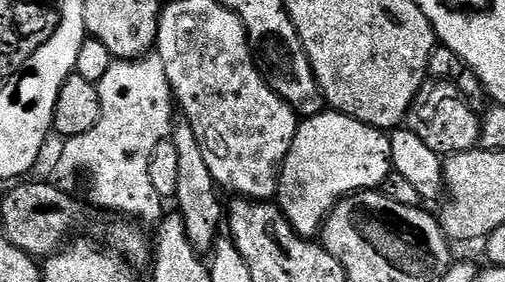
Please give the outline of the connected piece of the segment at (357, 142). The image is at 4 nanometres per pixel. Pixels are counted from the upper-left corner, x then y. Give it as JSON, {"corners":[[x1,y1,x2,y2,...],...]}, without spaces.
{"corners":[[324,112,304,117,297,128,297,136,293,136,293,144,289,148,289,156,285,160,282,172,279,173,279,193,277,195,277,205,289,220,289,224,302,238,314,239,327,223,327,217,333,212,333,208,342,198,347,198,351,194,358,194,361,190,379,190,383,181,393,173,391,164,391,139,384,131,373,128,369,124,361,124,361,120,353,120,344,114,334,112]]}

